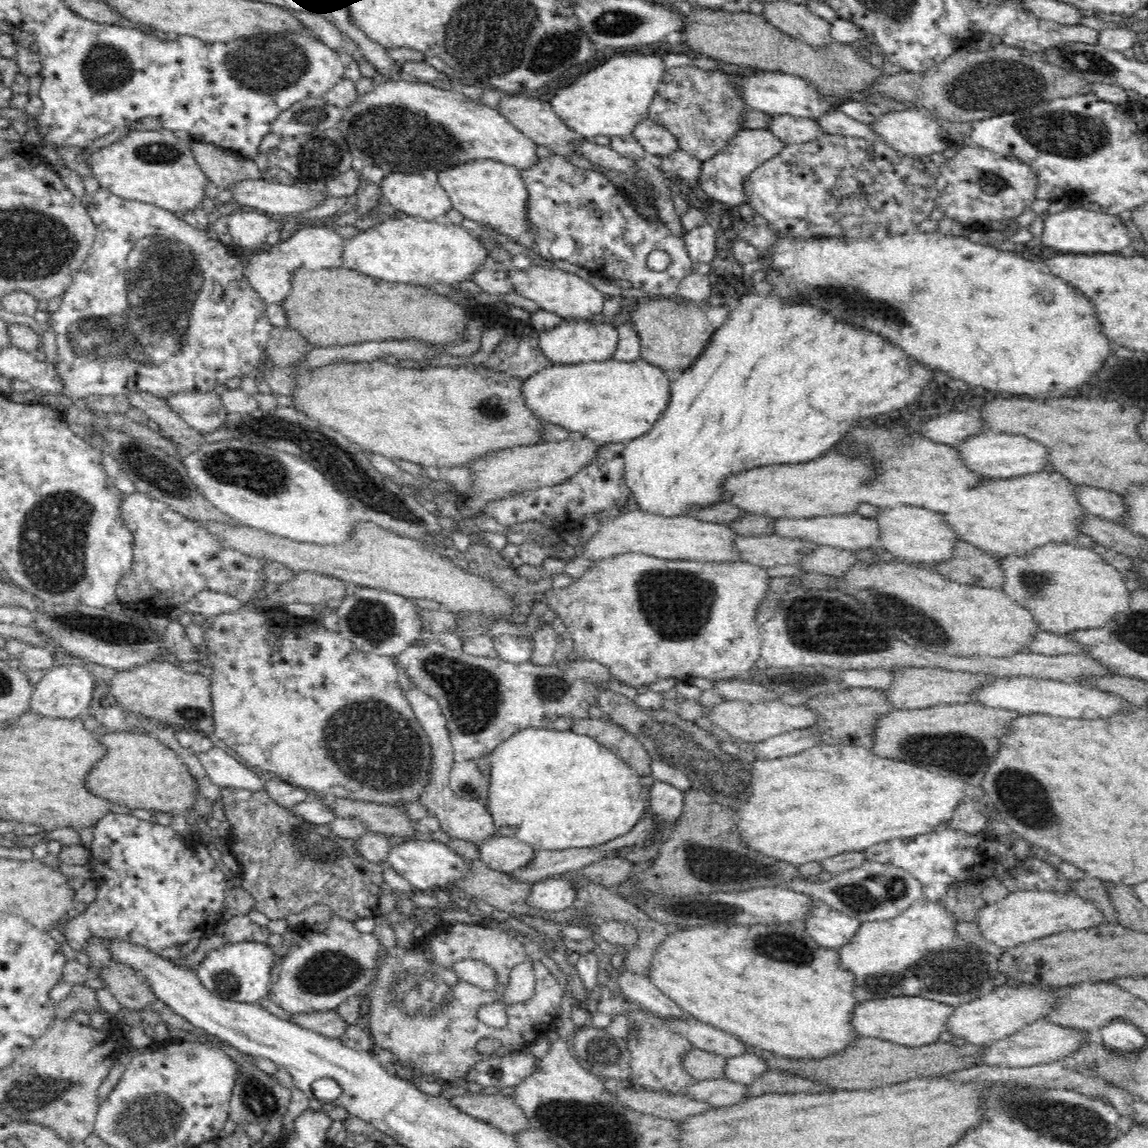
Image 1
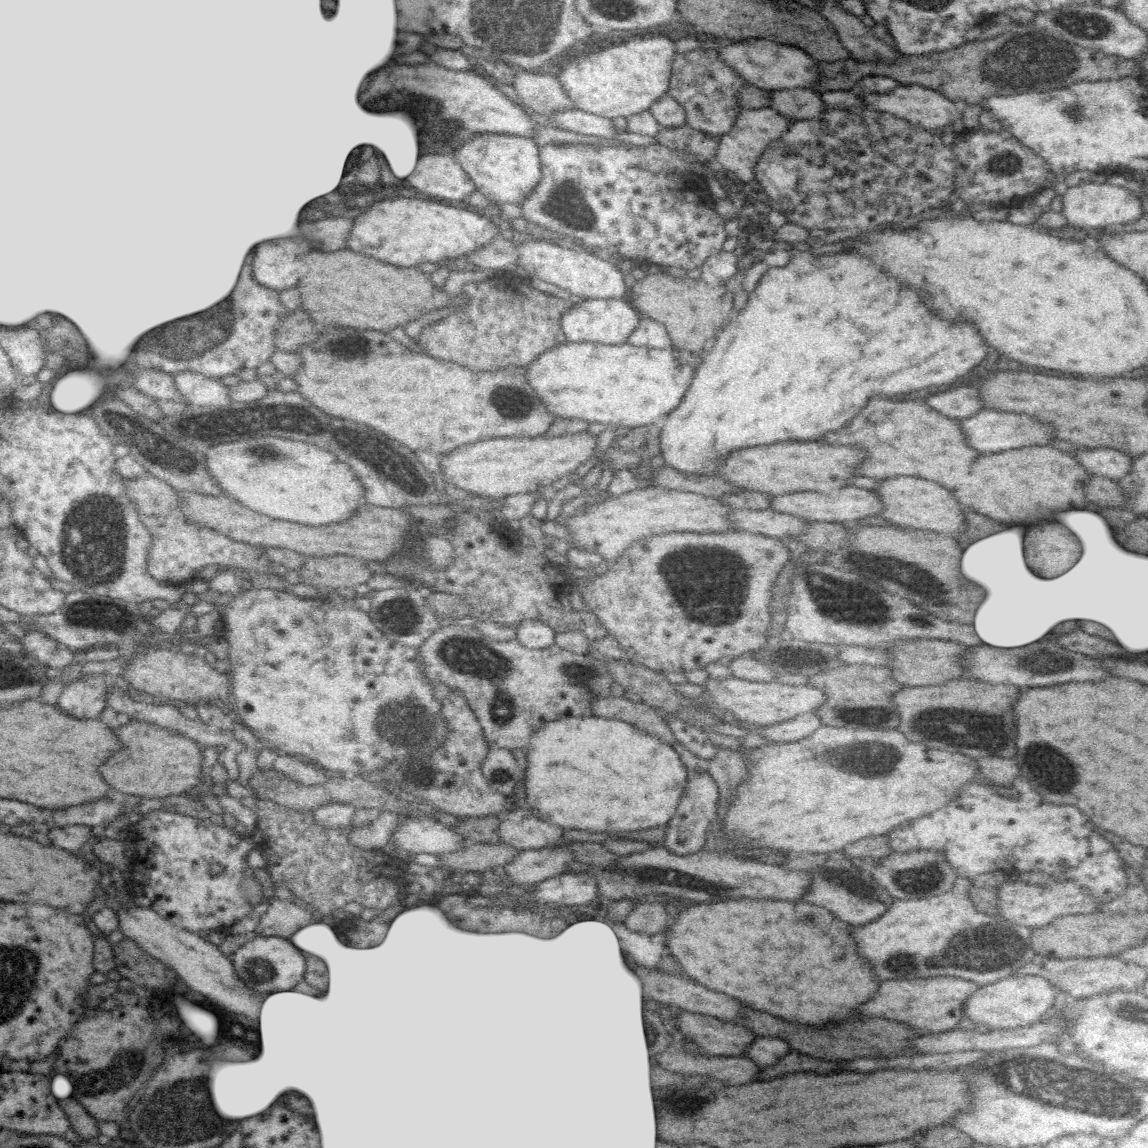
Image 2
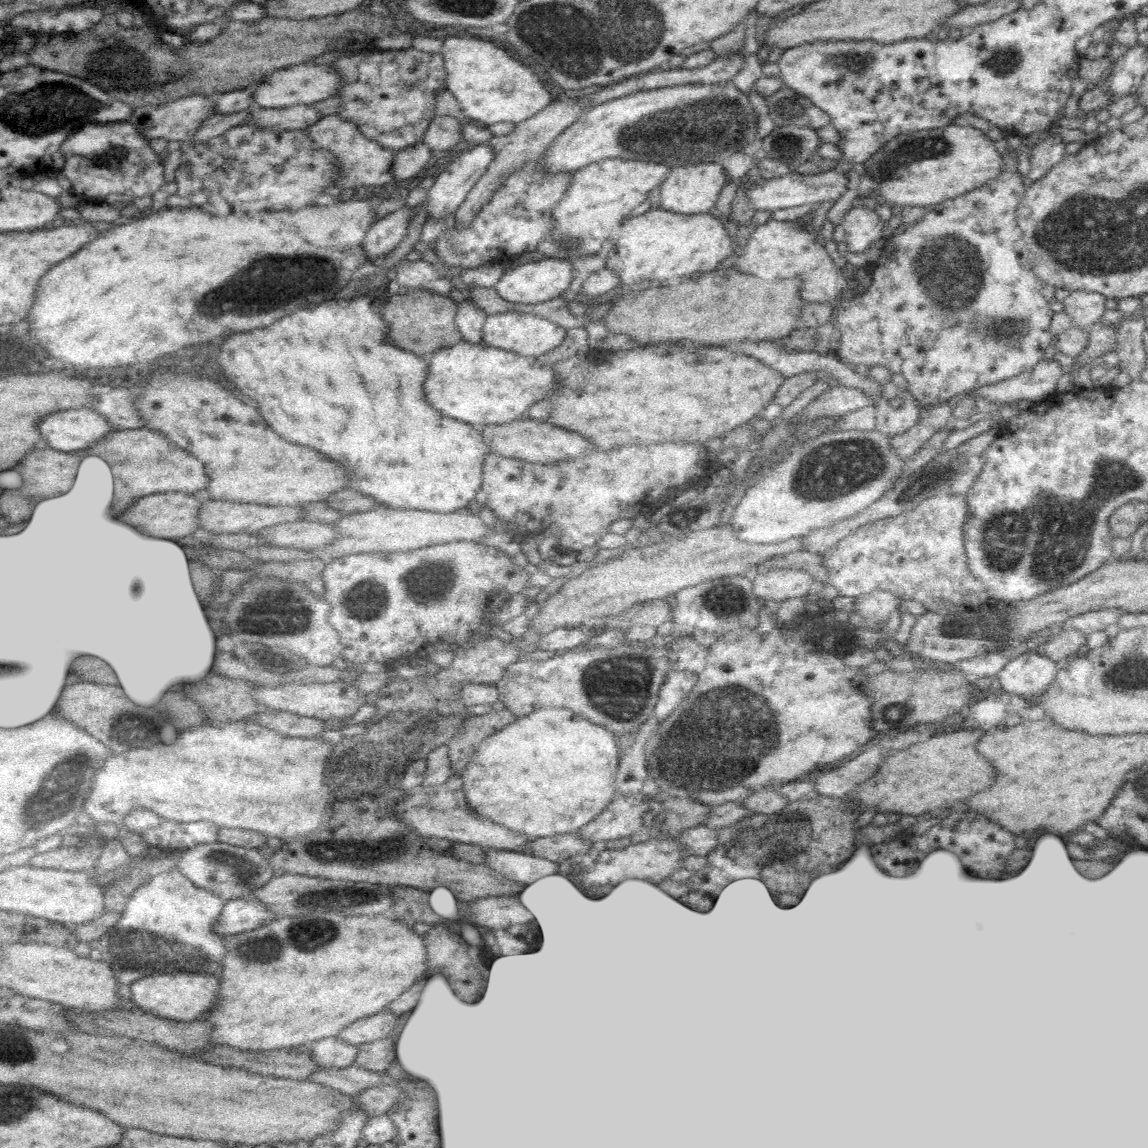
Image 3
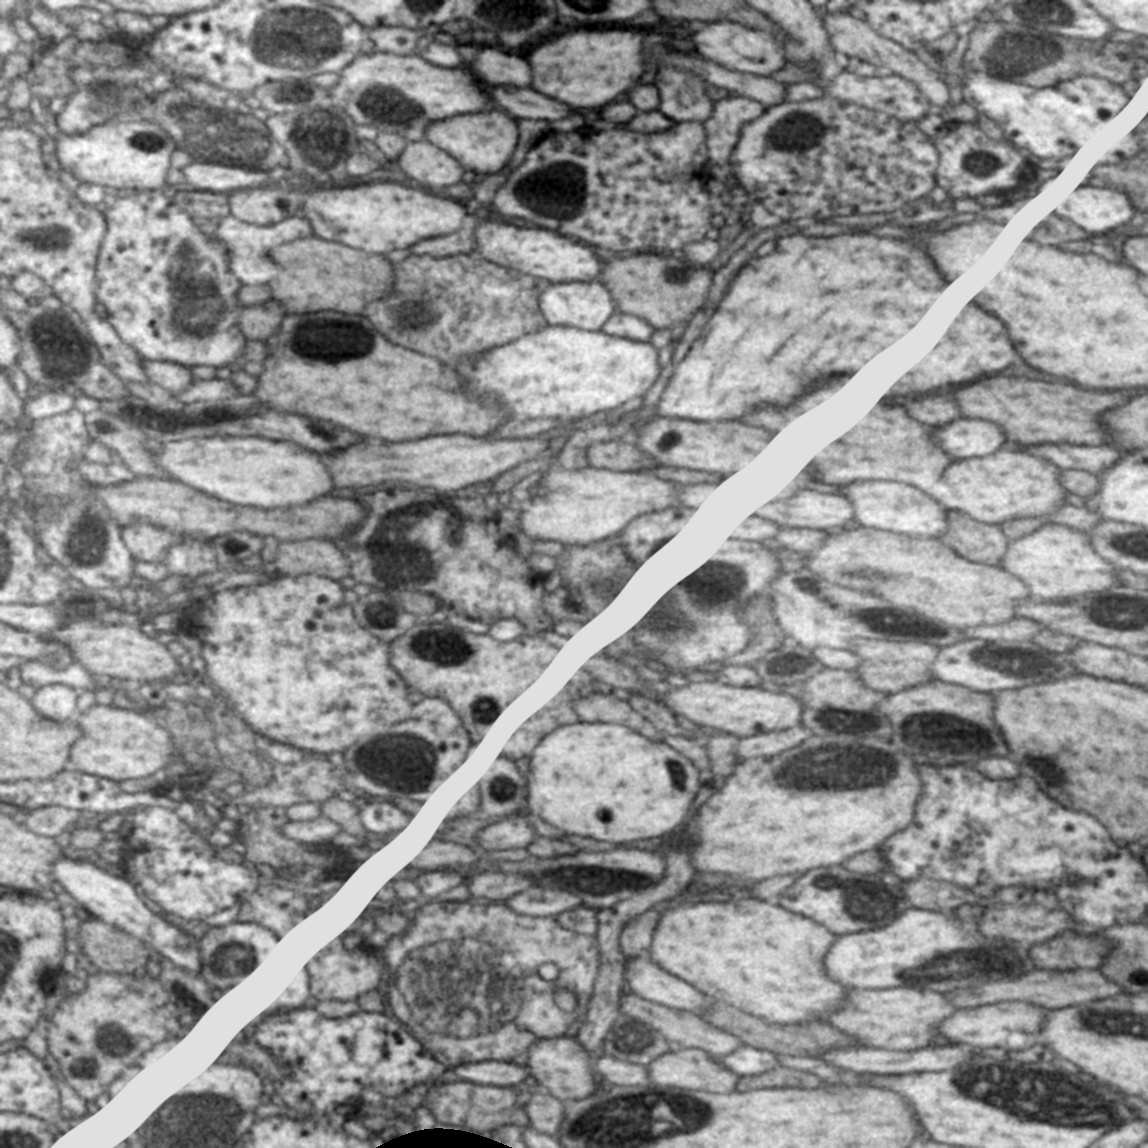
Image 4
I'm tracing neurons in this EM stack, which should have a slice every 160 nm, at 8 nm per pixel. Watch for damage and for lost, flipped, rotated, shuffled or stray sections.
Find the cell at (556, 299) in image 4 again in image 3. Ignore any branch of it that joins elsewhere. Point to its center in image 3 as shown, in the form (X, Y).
(523, 335)

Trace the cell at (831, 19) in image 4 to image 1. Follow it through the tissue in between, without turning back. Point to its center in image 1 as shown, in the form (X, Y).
(795, 19)

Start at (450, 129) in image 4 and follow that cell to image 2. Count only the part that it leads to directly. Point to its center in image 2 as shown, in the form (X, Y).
(506, 169)

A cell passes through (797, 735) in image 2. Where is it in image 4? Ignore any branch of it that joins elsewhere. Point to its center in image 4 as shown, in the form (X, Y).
(773, 743)

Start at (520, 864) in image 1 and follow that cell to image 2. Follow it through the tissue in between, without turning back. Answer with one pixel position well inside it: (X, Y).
(521, 830)

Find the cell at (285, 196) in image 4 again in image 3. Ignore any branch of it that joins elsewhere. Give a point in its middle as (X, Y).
(860, 227)

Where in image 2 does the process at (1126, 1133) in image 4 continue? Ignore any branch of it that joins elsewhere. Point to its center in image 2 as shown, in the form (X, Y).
(1071, 1147)

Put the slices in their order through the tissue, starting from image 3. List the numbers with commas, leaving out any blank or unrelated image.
3, 1, 2, 4

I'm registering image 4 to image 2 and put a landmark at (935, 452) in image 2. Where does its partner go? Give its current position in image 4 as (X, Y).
(945, 462)

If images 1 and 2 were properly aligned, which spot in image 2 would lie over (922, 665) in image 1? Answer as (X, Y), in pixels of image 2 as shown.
(962, 644)

